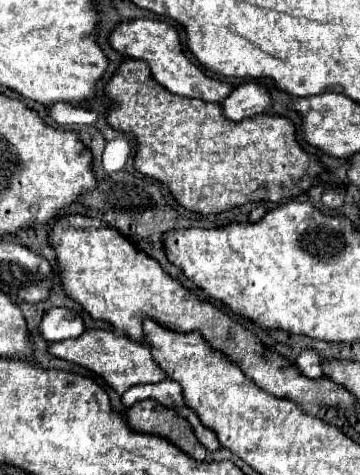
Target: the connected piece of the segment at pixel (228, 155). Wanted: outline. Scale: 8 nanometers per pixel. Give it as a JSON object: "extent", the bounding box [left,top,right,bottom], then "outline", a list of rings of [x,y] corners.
{"extent":[105,60,323,214],"outline":[[[125,60],[115,72],[111,82],[105,86],[107,96],[113,100],[113,110],[107,116],[107,122],[121,130],[135,134],[139,148],[135,156],[135,168],[159,182],[163,182],[175,200],[199,214],[221,214],[225,210],[241,208],[251,202],[281,202],[307,192],[313,186],[321,184],[323,164],[317,156],[305,152],[295,134],[295,124],[285,116],[259,114],[249,120],[231,122],[225,118],[219,104],[183,98],[171,94],[151,76],[147,62],[143,60]]]}

